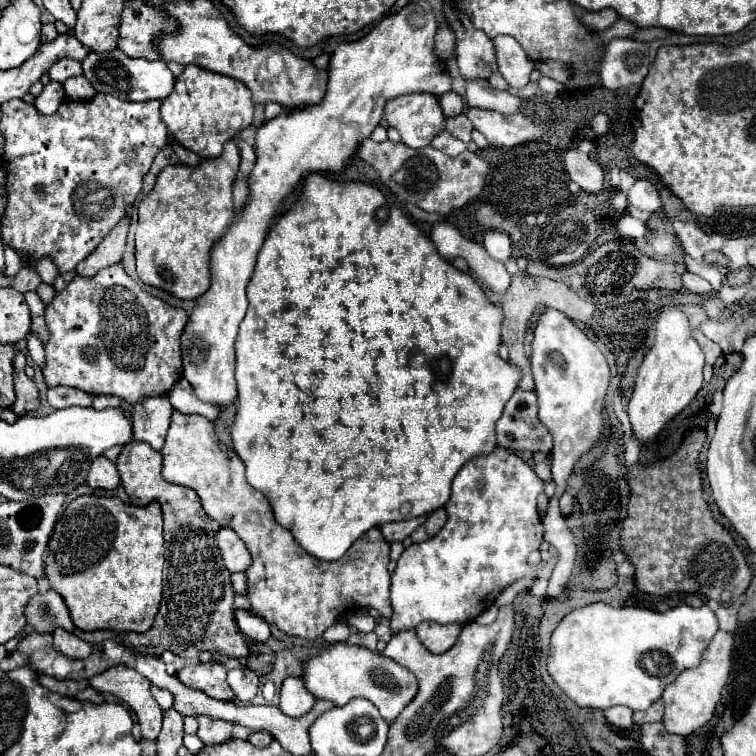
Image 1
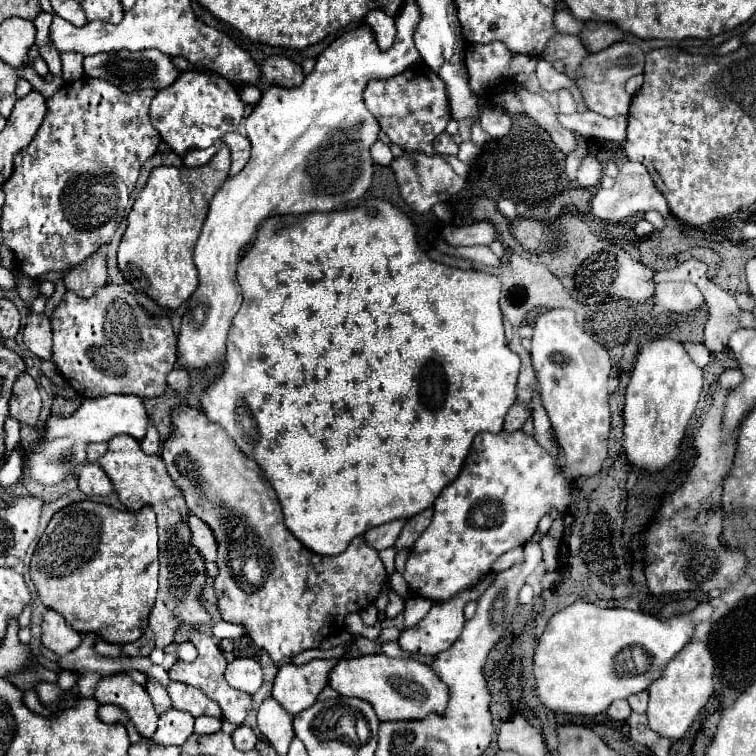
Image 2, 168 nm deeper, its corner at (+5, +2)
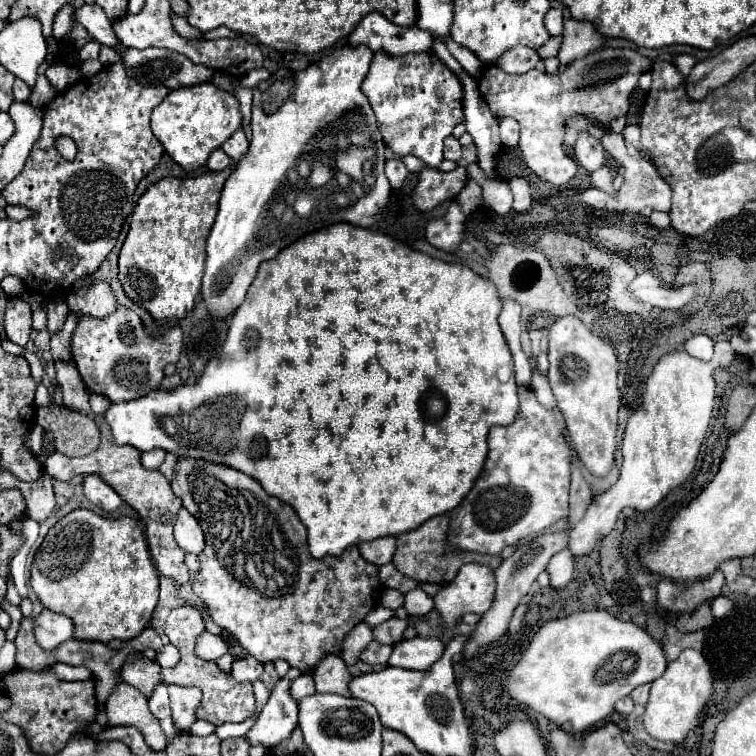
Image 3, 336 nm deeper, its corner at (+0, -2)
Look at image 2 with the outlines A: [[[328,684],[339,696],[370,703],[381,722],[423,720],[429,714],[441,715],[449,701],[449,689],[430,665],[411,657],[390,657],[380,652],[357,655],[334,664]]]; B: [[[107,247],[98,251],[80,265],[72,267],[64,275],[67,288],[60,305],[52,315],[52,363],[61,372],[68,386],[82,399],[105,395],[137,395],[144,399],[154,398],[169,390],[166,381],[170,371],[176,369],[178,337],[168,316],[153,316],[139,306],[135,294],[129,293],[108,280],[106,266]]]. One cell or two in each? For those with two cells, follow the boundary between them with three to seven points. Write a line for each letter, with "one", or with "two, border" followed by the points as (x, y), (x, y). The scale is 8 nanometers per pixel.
A: one
B: two, border (109, 281), (88, 298), (78, 296), (70, 290), (67, 291)

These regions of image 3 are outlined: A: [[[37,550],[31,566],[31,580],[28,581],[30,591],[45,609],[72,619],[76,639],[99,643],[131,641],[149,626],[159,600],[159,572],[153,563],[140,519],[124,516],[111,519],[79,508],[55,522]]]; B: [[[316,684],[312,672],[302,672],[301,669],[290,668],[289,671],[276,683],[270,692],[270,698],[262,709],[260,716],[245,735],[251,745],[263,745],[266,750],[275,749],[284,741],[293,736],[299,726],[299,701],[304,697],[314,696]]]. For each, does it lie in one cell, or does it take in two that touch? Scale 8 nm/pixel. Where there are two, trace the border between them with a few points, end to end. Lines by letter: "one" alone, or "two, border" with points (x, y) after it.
A: one
B: two, border (303, 673), (296, 676), (288, 686), (290, 698), (296, 704)

